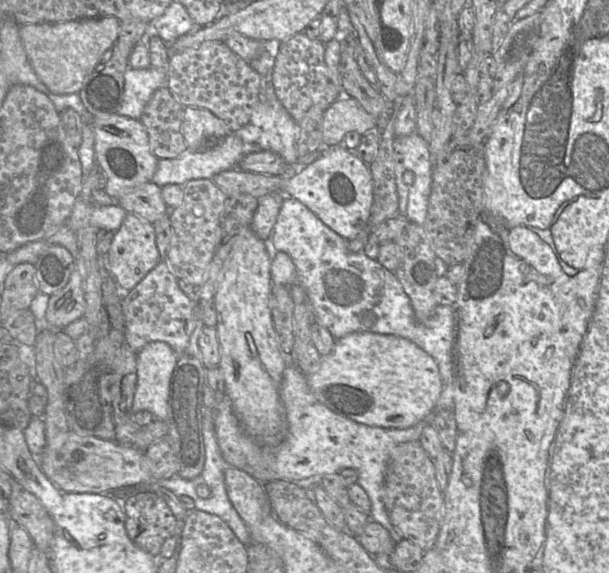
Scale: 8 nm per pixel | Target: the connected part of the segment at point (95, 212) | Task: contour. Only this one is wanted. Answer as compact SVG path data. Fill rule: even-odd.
M78 196L67 224L75 233L86 226L117 231L126 214L120 205L94 205Z

